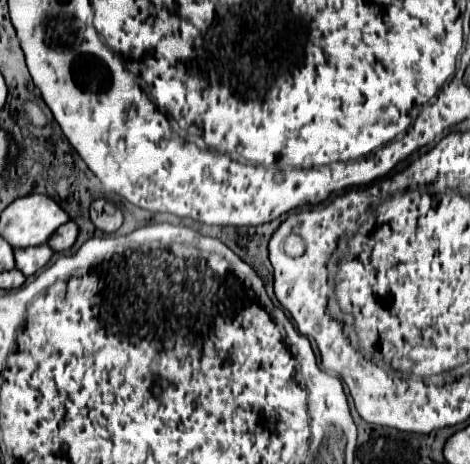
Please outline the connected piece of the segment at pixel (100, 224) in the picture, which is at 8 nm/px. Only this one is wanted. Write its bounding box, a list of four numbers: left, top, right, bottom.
[91,199,123,233]

